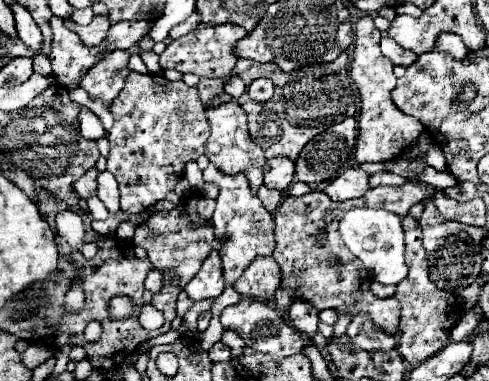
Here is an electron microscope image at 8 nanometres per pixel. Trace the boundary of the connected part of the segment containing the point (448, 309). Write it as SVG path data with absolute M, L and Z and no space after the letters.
M406 216L402 218L404 228L404 242L406 242L406 264L410 268L408 278L396 286L394 298L402 304L402 318L400 318L400 344L398 352L404 356L404 360L418 364L440 352L444 344L450 342L450 330L462 316L462 306L458 304L456 296L450 292L438 290L430 278L428 278L428 262L426 252L422 248L422 232L418 226L418 220Z

